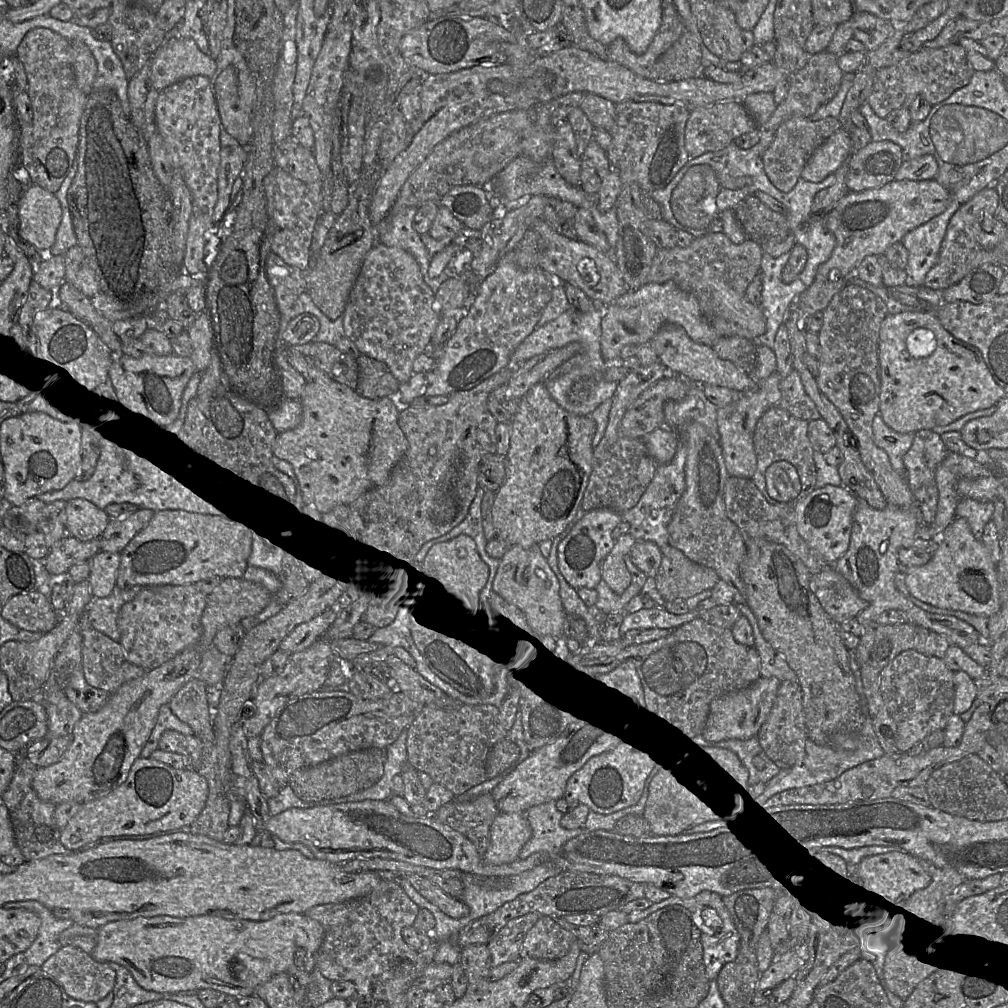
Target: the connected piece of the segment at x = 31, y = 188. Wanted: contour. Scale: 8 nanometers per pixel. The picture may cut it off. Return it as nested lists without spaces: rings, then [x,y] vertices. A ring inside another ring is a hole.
[[[30,184],[19,201],[19,234],[43,254],[48,254],[55,241],[62,218],[62,208],[54,194]]]

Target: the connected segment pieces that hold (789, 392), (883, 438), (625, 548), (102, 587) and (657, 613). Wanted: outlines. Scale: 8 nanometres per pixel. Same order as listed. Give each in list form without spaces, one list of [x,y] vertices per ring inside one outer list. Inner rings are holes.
[[[793,369],[779,383],[781,399],[778,406],[792,416],[808,422],[821,418],[815,403],[807,395],[799,373]]]
[[[880,413],[875,415],[872,429],[874,443],[887,453],[893,469],[906,477],[903,458],[913,444],[915,433],[895,432],[885,424]]]
[[[630,534],[621,535],[602,562],[601,579],[618,595],[622,594],[631,583],[631,576],[625,565],[625,556],[628,556],[635,542],[636,539]]]
[[[99,551],[90,559],[91,593],[93,597],[109,596],[116,586],[121,552]]]
[[[705,590],[691,598],[685,600],[689,612],[686,614],[674,615],[667,612],[663,607],[653,607],[639,610],[632,614],[624,614],[624,619],[620,626],[620,635],[634,629],[668,629],[674,630],[681,625],[691,622],[698,616],[696,608],[698,604],[711,597],[711,590]]]

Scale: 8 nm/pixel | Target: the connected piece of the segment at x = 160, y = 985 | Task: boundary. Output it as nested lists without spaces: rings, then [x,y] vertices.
[[[305,913],[278,914],[266,921],[225,919],[211,915],[158,915],[111,921],[97,931],[98,941],[91,956],[99,962],[115,962],[124,966],[146,990],[178,993],[184,990],[214,989],[233,997],[251,996],[257,986],[273,975],[287,972],[291,965],[295,965],[298,949],[316,956],[324,939],[323,926]]]

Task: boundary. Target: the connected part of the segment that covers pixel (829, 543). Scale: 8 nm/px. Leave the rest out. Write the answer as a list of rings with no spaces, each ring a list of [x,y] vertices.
[[[826,485],[814,489],[794,505],[796,527],[810,549],[828,564],[842,557],[849,548],[853,514],[858,497],[843,486]]]

